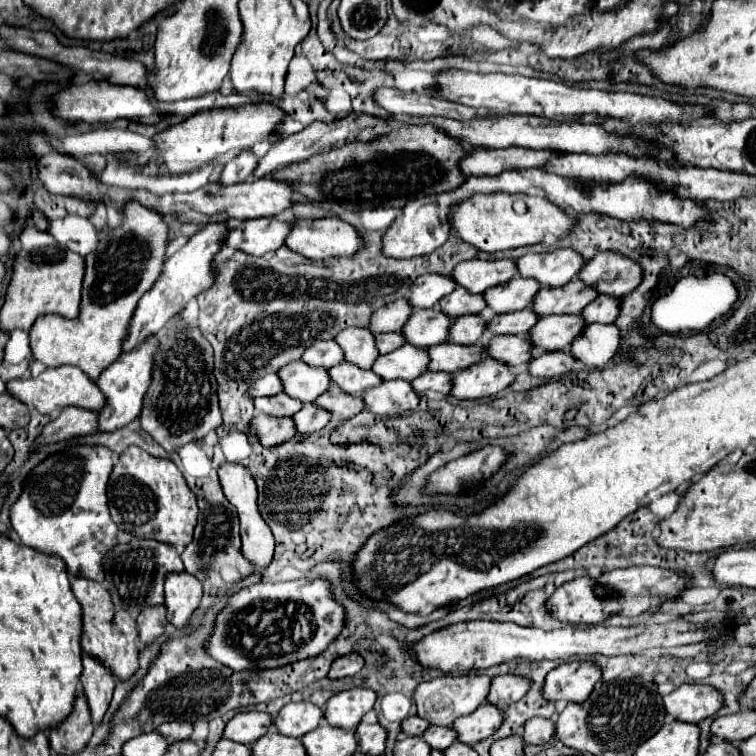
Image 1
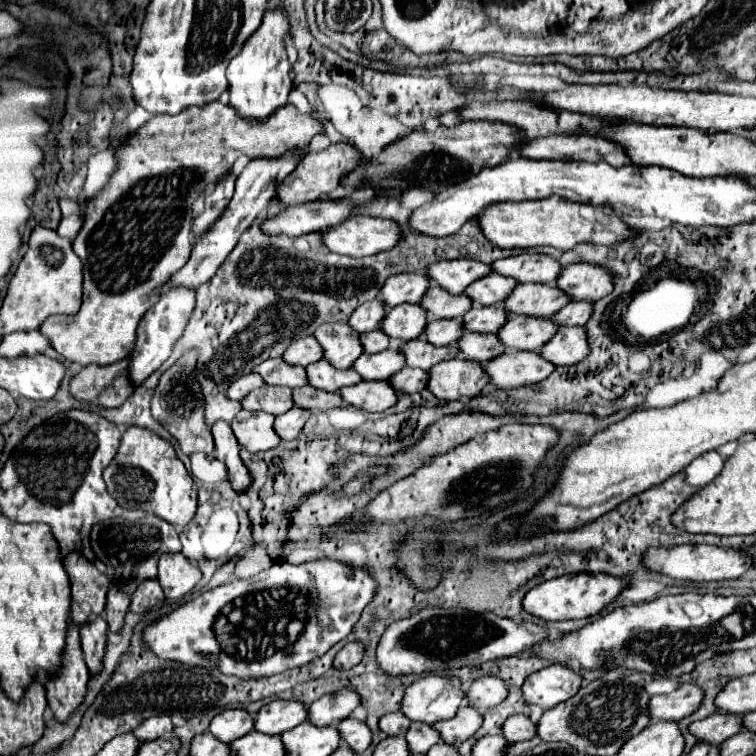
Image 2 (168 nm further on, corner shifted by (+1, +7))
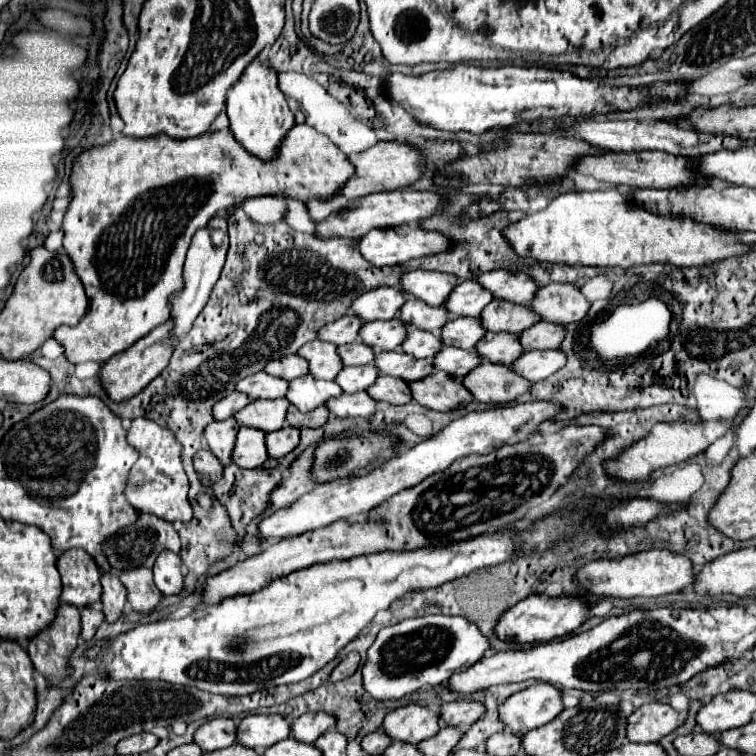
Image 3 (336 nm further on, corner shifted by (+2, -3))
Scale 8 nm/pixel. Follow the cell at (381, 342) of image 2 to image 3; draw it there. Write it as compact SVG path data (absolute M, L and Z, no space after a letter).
M349 343L343 347L337 347L339 357L345 365L367 365L373 363L373 351L371 347L363 345L363 343Z

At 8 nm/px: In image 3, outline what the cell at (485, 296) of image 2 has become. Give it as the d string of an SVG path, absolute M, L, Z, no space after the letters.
M461 281L445 299L443 307L451 317L479 317L479 311L483 311L491 299L493 295L477 281Z

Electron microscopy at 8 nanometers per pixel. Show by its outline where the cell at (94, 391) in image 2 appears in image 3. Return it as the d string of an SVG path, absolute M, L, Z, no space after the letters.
M171 319L167 323L155 327L155 331L151 331L143 339L139 339L135 343L135 347L129 347L127 351L113 355L113 359L109 359L103 365L103 369L101 369L103 387L107 389L111 399L121 401L121 399L129 399L129 397L137 395L167 367L167 363L173 355L173 349L177 347L177 343L167 343L167 331L171 331Z

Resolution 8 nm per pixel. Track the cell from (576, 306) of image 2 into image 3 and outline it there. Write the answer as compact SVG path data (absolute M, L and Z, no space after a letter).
M539 321L519 335L519 343L521 343L523 351L557 349L561 345L563 337L565 337L565 329L561 325Z

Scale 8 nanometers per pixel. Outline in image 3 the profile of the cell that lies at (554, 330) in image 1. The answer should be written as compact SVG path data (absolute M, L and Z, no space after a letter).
M485 333L485 337L475 345L475 351L481 359L501 365L511 365L519 355L523 355L519 337L509 333Z

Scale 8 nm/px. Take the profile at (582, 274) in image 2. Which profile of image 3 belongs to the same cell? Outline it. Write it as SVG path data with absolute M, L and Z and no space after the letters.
M549 283L535 293L531 309L541 317L541 321L567 325L577 323L587 315L589 301L569 283Z

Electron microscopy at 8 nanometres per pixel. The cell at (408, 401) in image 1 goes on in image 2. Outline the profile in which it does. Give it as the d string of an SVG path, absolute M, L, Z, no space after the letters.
M360 381L356 385L340 389L342 399L358 409L380 413L396 405L398 393L392 391L388 381Z

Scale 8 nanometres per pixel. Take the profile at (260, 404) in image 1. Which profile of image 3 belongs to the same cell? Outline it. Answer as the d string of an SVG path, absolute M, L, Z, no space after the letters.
M255 399L235 413L239 425L261 429L265 433L277 431L285 425L289 401L287 399Z

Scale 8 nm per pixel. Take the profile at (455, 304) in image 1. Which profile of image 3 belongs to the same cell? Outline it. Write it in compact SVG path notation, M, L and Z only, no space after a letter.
M409 295L407 303L403 303L399 309L399 319L411 327L435 333L449 321L449 313L445 307L429 307L427 303Z

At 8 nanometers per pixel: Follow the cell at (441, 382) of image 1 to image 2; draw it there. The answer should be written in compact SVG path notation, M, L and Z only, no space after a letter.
M404 367L402 371L390 377L390 383L398 393L418 393L424 391L424 385L428 383L428 373L420 373L420 369Z

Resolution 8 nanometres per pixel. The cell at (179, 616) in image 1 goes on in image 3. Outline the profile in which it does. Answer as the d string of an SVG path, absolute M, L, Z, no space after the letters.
M163 551L155 565L153 565L155 585L165 595L175 595L183 589L183 573L181 573L181 559L177 553Z

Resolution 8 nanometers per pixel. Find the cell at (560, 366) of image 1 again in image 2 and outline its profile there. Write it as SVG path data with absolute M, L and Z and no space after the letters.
M512 351L492 359L484 371L490 375L490 381L500 389L518 387L522 383L538 383L546 379L556 367L550 361L544 361L536 351Z

